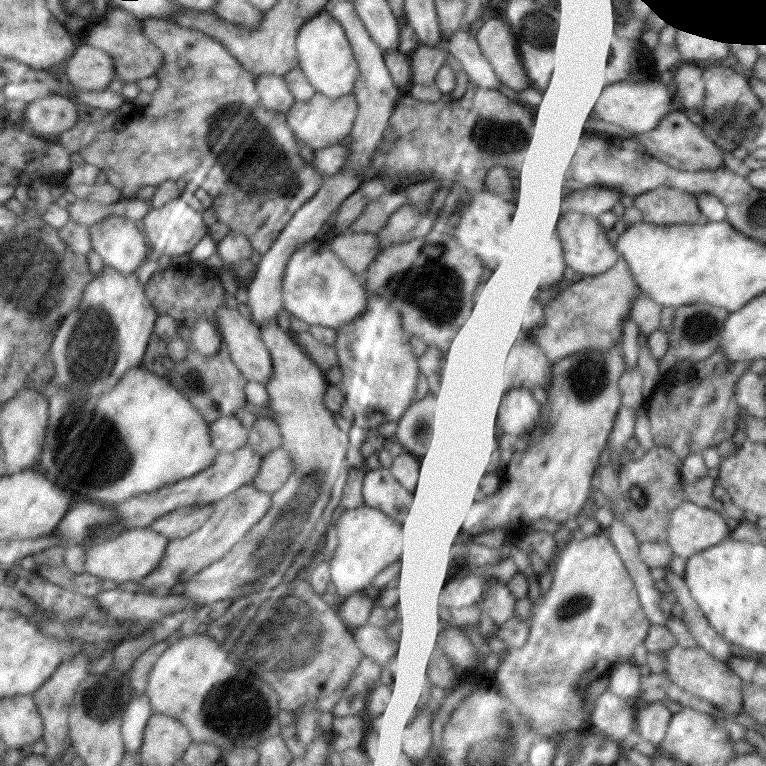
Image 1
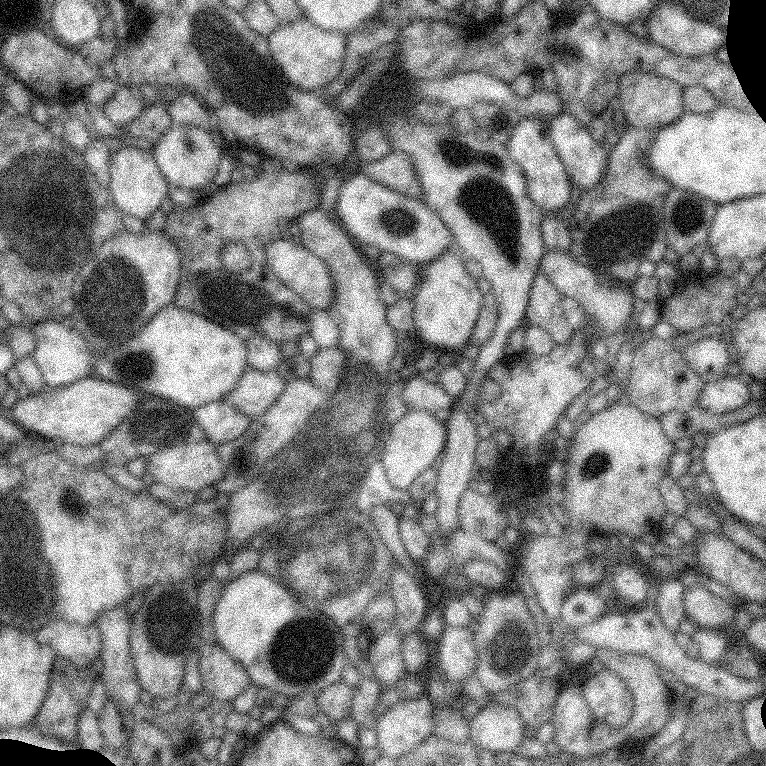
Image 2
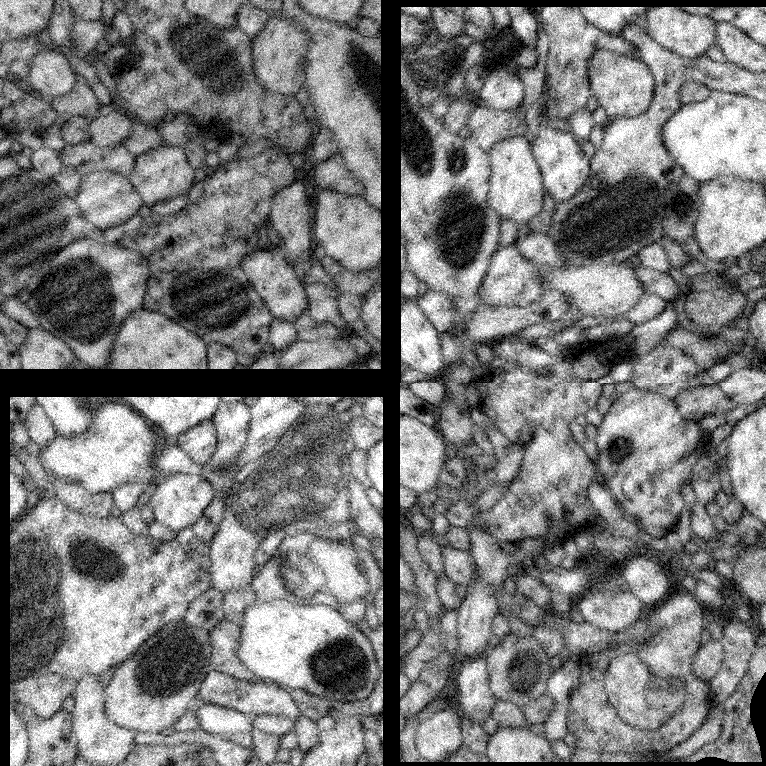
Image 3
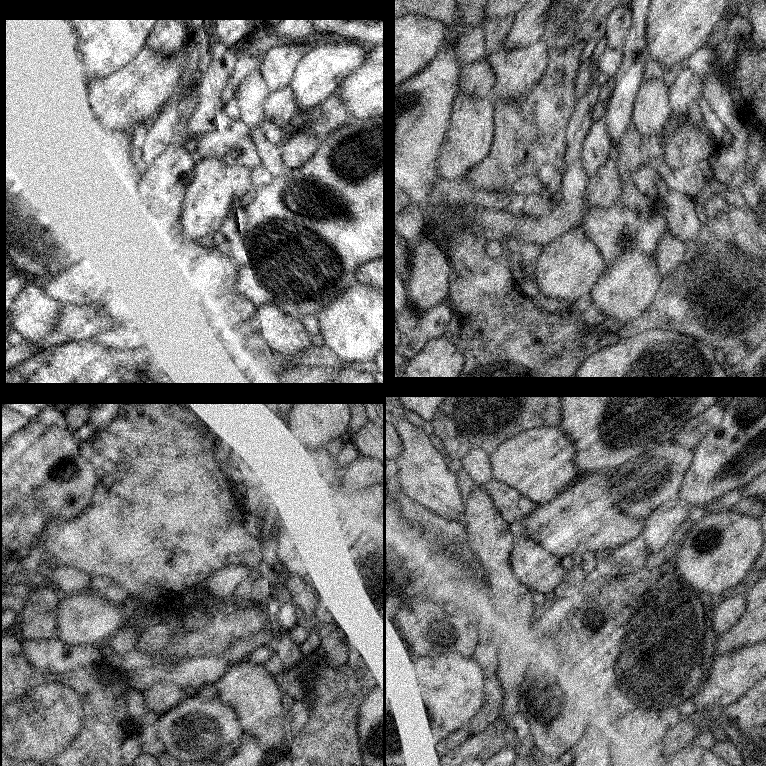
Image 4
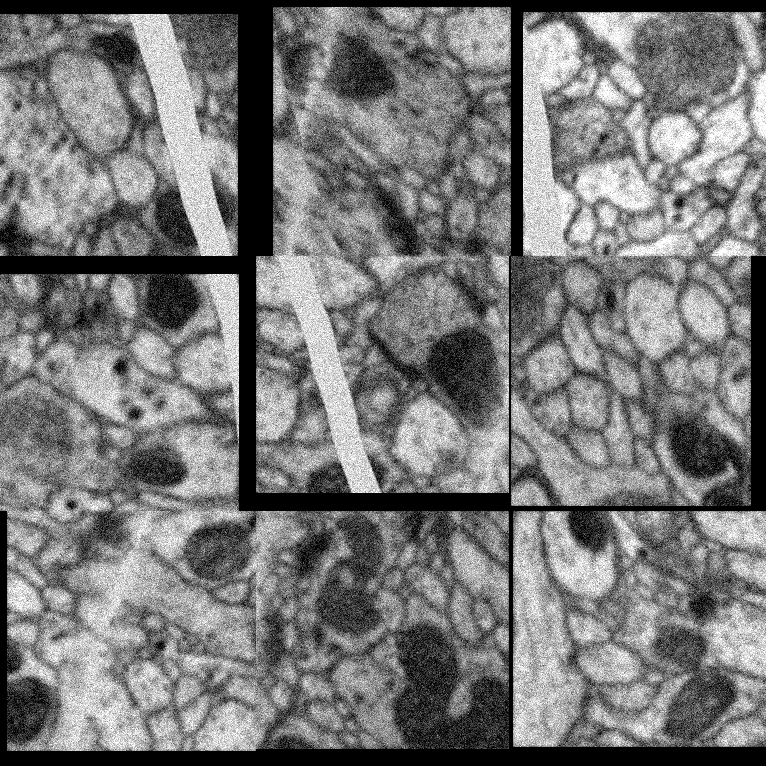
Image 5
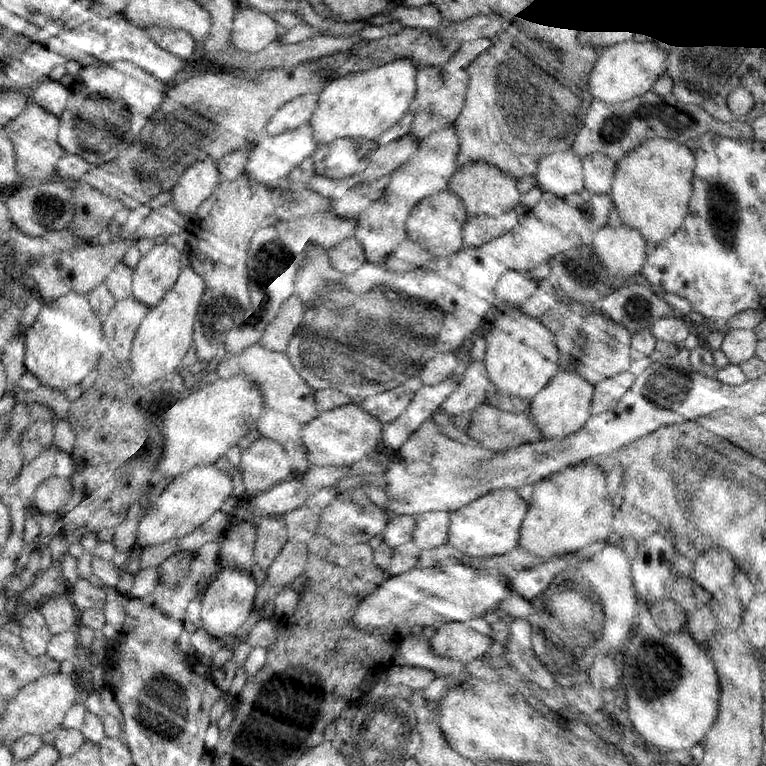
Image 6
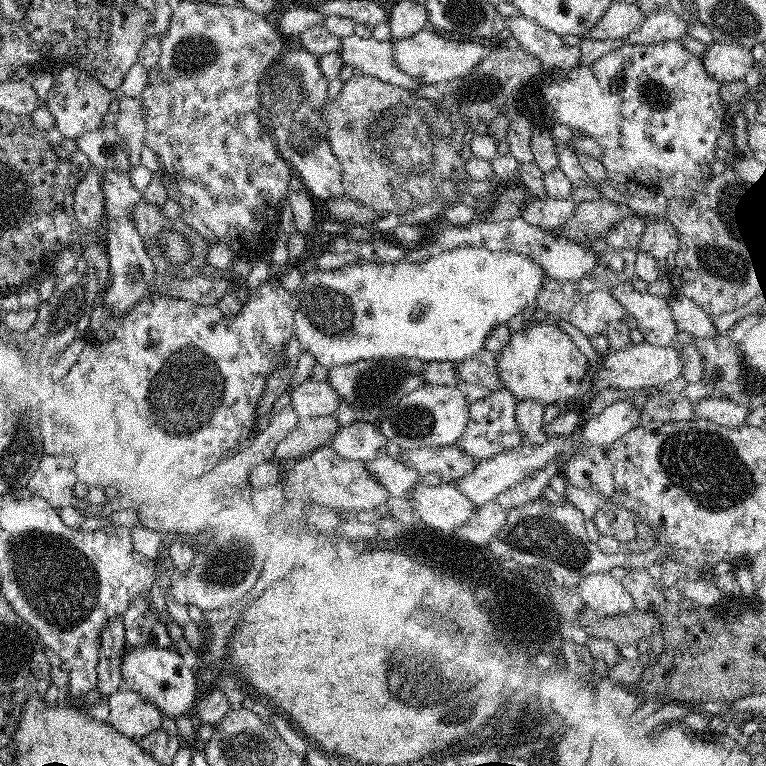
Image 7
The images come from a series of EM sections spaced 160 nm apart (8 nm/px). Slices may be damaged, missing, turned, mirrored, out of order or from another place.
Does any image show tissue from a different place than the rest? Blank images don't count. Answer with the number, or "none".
7

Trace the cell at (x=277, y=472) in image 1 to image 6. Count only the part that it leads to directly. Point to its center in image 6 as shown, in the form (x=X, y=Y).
(x=265, y=466)

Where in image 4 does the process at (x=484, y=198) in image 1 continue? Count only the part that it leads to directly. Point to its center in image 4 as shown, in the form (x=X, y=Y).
(x=206, y=201)

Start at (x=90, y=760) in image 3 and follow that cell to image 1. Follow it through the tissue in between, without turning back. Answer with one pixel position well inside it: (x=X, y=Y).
(x=52, y=700)

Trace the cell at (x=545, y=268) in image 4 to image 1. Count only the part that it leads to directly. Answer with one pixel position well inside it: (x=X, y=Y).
(x=174, y=230)

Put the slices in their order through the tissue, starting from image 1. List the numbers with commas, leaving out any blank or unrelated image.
1, 2, 3, 4, 5, 6

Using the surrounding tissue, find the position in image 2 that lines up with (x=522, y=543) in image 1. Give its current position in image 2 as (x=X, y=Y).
(x=525, y=416)

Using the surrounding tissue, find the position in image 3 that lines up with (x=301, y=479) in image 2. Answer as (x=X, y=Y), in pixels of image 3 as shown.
(x=274, y=495)

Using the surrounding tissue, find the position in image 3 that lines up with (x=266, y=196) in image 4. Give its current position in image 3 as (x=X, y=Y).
(x=473, y=150)

